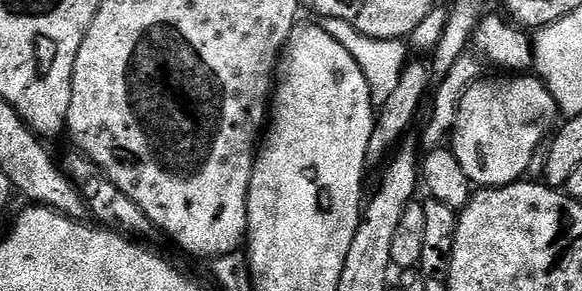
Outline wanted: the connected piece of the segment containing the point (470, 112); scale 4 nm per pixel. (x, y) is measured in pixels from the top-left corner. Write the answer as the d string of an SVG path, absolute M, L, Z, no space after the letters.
M518 73L513 77L502 77L506 79L488 79L488 77L482 77L478 79L477 82L471 84L467 88L467 92L464 94L463 99L458 105L458 116L456 117L454 129L452 132L452 141L454 139L454 144L452 144L452 150L454 156L460 161L460 165L464 169L464 173L468 173L471 184L477 185L479 188L485 189L487 187L506 187L509 183L517 183L523 178L522 175L530 167L530 162L534 159L534 154L538 151L538 146L545 144L547 142L548 136L555 130L556 122L554 123L554 118L559 118L560 112L556 104L554 104L554 98L552 93L548 93L548 89L542 83L542 80L535 77L530 73Z

